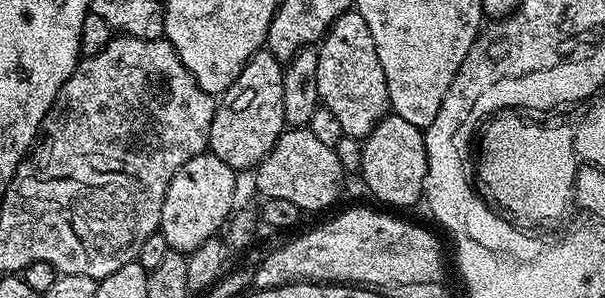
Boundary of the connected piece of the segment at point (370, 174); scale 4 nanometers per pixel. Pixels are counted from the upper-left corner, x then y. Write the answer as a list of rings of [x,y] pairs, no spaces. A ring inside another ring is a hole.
[[[389,113],[387,116],[380,121],[379,124],[375,126],[374,129],[368,134],[368,137],[363,139],[362,145],[364,147],[364,151],[362,152],[362,164],[360,165],[358,174],[359,177],[364,177],[364,182],[368,185],[368,190],[373,194],[374,197],[377,198],[380,203],[388,208],[396,208],[392,206],[412,206],[417,201],[418,203],[424,197],[424,181],[426,180],[426,172],[428,169],[426,168],[426,144],[424,143],[424,130],[421,127],[415,126],[414,124],[409,124],[408,121],[402,120],[402,116],[398,116],[397,114]]]

